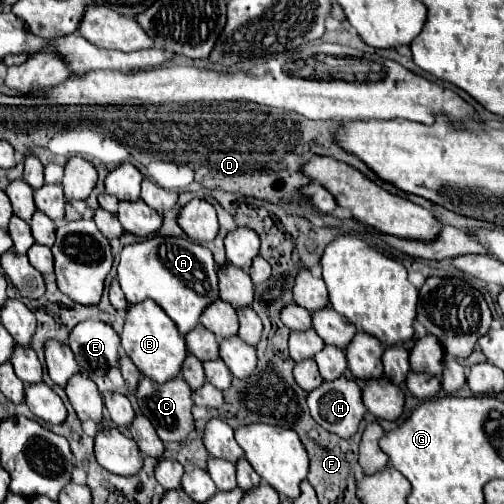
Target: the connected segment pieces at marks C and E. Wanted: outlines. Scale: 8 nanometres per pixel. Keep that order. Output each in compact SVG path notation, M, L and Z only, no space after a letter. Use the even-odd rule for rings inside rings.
M141 379L139 387L137 387L137 401L141 407L141 413L153 423L153 427L157 429L157 435L169 443L169 441L179 441L185 443L189 439L189 435L195 431L195 419L193 419L193 399L191 399L193 391L191 387L181 379L171 379L169 383L151 383L151 379Z
M85 321L77 323L69 335L69 347L81 373L87 377L107 375L111 367L119 365L121 339L109 323Z

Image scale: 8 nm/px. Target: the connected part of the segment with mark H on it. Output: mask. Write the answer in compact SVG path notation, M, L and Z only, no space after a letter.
M339 377L325 381L319 389L307 395L311 417L329 433L341 439L351 439L365 417L361 389L353 379Z

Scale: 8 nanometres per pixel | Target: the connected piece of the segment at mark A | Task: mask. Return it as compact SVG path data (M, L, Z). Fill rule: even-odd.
M153 237L149 241L123 247L117 267L117 279L129 303L153 299L177 325L181 335L187 335L199 325L203 311L219 299L219 277L213 253L197 243L177 237Z

